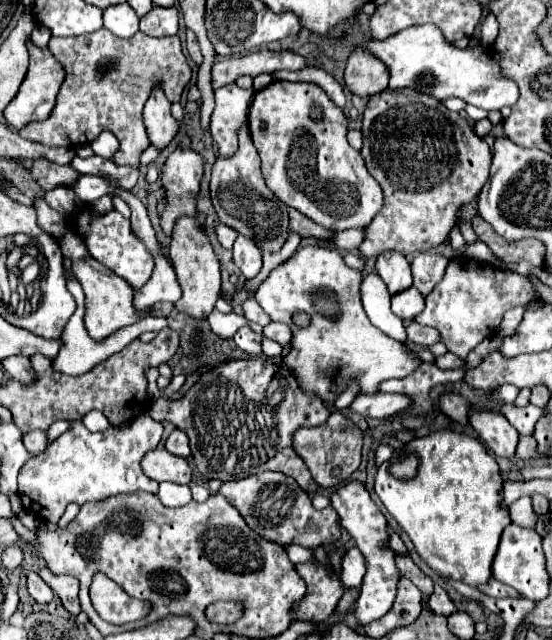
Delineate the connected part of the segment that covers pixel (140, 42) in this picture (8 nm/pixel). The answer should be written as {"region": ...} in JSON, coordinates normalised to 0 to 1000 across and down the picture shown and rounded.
{"region":[[[185,42],[159,55],[94,58],[87,77],[116,105],[120,120],[91,183],[80,192],[51,192],[36,202],[36,211],[80,227],[141,230],[170,220],[181,205],[199,205],[217,220],[207,255],[250,261],[254,239],[272,227],[257,192],[257,167],[275,138],[290,133],[310,163],[326,159],[348,119],[326,61],[268,58],[255,48],[236,61],[217,61]]]}

